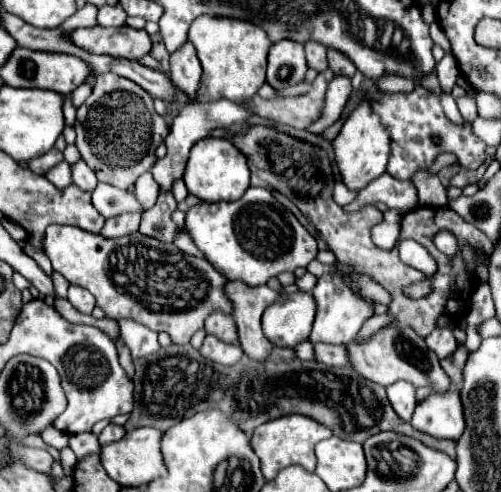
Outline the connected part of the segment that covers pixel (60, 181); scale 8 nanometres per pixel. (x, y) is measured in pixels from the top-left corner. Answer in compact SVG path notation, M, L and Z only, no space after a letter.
M61 162L61 164L53 166L51 170L47 170L45 176L47 176L55 186L65 188L65 186L71 184L71 166L69 166L67 162Z

